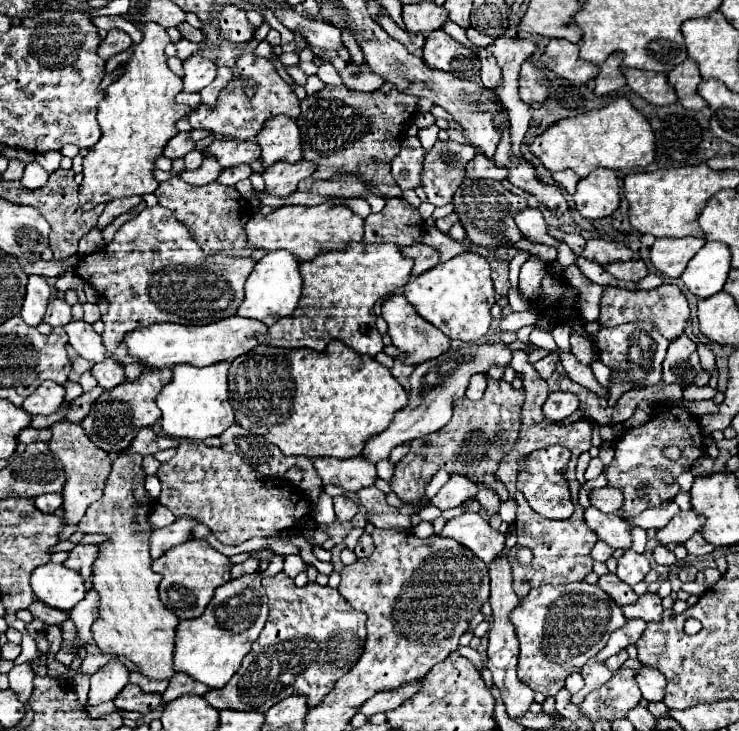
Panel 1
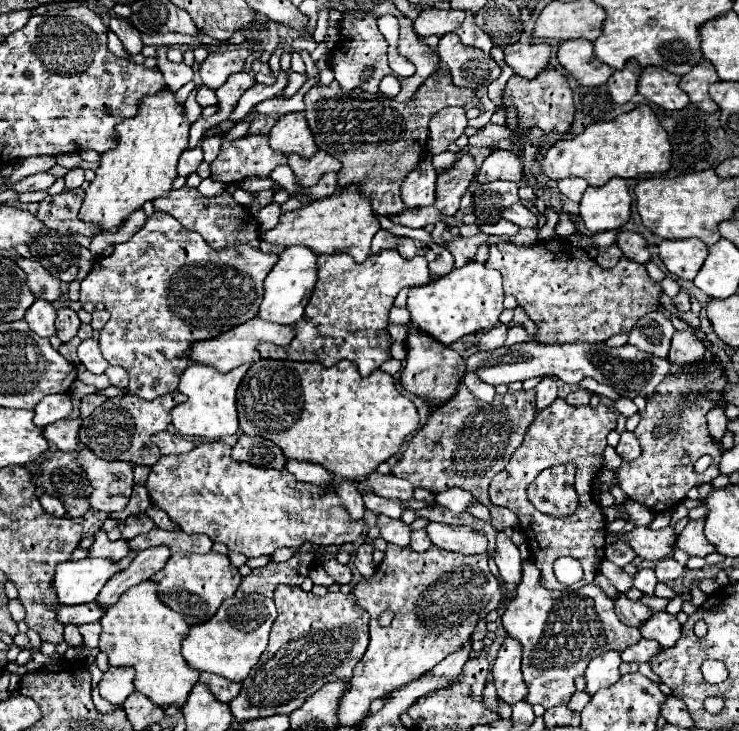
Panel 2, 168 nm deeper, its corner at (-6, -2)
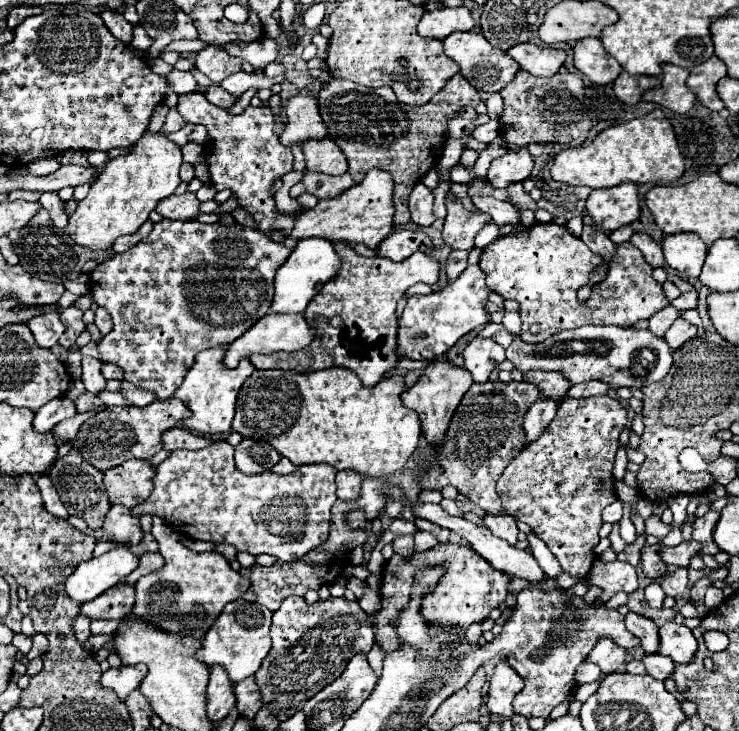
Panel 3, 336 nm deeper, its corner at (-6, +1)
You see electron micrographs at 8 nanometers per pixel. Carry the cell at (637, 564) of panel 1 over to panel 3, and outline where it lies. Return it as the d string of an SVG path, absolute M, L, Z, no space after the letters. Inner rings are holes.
M652 582L650 586L646 586L644 592L646 592L646 602L650 604L650 608L654 608L654 610L662 608L662 602L664 602L666 594L664 594L664 590L660 588L658 582Z

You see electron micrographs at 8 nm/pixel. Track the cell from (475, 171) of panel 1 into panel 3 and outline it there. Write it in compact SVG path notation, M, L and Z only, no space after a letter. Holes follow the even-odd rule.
M526 148L518 152L506 152L504 156L492 160L488 168L488 182L494 188L508 188L514 182L526 180L532 168L534 168L534 158Z

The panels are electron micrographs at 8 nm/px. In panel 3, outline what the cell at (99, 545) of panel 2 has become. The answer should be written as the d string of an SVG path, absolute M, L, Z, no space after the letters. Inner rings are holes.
M122 506L110 508L102 528L106 528L106 532L110 532L118 540L118 546L124 542L126 542L126 546L134 546L144 536L144 532L140 528L140 516L134 516L130 512L130 508L122 508Z

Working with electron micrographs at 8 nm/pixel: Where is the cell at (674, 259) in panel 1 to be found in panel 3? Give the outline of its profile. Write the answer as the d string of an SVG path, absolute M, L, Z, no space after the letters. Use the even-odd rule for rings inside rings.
M670 234L662 242L666 264L682 278L698 278L708 246L698 234Z

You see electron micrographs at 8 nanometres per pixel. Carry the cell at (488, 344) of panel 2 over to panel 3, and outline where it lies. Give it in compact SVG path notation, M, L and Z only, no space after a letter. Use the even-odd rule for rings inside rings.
M474 338L464 350L464 368L472 374L474 382L486 382L492 368L504 360L504 348L494 344L492 338Z

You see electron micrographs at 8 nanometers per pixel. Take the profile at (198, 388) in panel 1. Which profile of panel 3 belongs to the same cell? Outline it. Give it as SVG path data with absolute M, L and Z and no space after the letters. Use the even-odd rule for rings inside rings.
M216 346L210 350L204 350L196 356L194 366L188 370L184 382L180 388L174 392L174 398L180 398L192 412L192 416L184 422L184 428L192 432L202 432L202 434L220 434L230 430L230 422L234 418L234 406L236 406L236 396L246 382L246 378L254 372L254 368L246 362L234 370L228 370L224 366L224 356L226 356L228 346Z

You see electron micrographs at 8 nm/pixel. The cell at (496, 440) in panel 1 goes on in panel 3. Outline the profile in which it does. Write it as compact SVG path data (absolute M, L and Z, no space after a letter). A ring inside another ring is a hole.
M488 380L484 384L472 384L450 422L444 444L438 448L438 462L416 478L418 484L426 490L454 486L484 512L502 512L496 480L522 450L522 416L528 412L530 404L538 400L538 396L538 388L528 382Z

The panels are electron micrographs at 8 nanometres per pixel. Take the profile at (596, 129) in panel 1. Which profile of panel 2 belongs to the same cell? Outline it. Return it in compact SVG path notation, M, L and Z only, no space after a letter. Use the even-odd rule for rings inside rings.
M638 105L612 121L592 123L580 135L554 143L542 159L542 171L556 181L564 177L582 177L588 185L598 187L612 177L626 179L644 173L666 173L670 169L670 157L672 149L666 131L648 105Z

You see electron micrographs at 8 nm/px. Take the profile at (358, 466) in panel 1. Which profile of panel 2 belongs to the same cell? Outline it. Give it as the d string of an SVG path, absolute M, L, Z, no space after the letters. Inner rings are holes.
M372 471L372 473L368 473L366 477L364 477L364 483L366 483L366 487L372 491L372 493L376 493L376 495L380 495L380 497L386 497L386 499L390 499L390 497L396 497L396 499L402 499L404 503L408 501L408 499L412 499L412 491L414 491L414 487L406 481L406 479L400 479L400 477L396 477L396 475L382 475L382 473L378 473L378 471Z

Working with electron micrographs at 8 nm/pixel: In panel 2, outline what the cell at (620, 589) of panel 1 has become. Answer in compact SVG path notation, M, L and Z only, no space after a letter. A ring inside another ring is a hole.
M618 593L618 597L614 599L614 611L622 623L628 623L634 627L638 627L642 619L650 617L650 609L642 601L630 601L624 593Z

